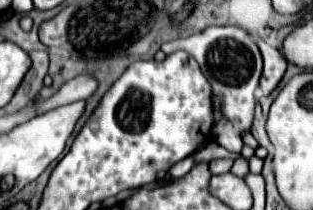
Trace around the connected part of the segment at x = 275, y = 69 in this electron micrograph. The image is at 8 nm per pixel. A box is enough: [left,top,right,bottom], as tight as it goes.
[257,41,287,95]

